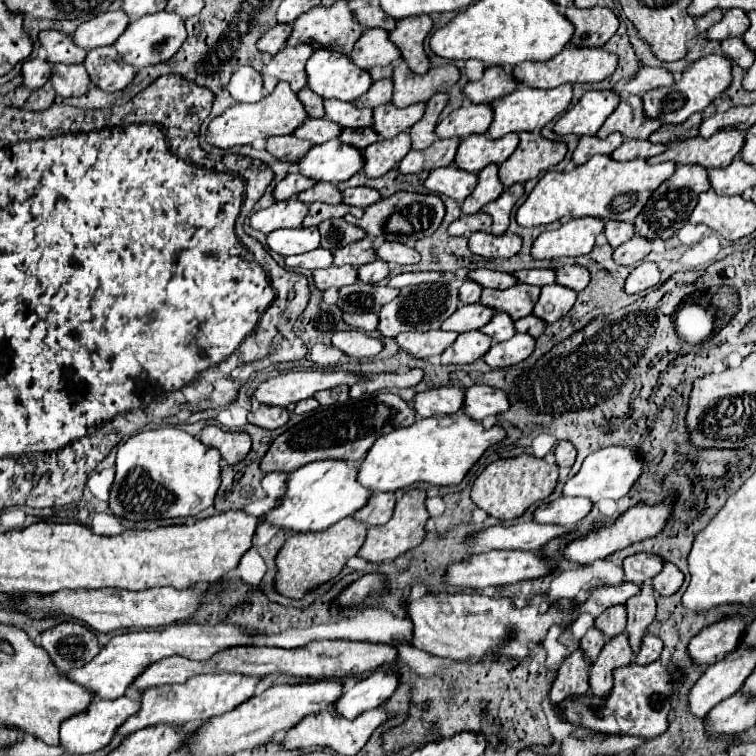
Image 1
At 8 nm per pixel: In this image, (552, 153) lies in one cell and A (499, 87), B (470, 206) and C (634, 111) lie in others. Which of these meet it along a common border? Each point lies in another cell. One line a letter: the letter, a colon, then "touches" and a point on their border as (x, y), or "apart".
A: apart
B: touches (500, 178)
C: apart

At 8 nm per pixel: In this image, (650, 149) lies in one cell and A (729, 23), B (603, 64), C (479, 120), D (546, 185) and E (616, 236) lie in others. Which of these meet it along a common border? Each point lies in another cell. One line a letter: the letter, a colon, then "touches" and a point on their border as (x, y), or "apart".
A: apart
B: apart
C: apart
D: touches (627, 160)
E: apart

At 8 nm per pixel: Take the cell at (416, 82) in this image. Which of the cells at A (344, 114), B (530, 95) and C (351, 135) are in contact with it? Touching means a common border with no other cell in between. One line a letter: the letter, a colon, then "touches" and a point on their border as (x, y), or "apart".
A: apart
B: apart
C: apart

